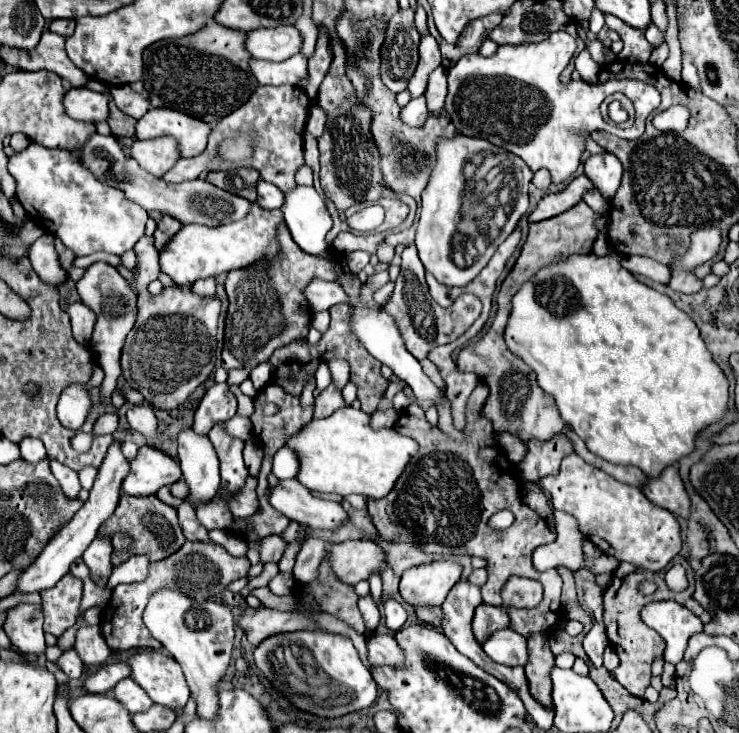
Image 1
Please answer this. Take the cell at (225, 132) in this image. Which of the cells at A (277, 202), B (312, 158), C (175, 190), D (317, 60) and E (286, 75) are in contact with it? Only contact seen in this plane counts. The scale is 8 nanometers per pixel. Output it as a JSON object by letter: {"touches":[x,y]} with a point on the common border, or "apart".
{"A":{"touches":[273,184]},"B":{"touches":[303,148]},"C":{"touches":[178,182]},"D":{"touches":[306,95]},"E":{"touches":[280,84]}}

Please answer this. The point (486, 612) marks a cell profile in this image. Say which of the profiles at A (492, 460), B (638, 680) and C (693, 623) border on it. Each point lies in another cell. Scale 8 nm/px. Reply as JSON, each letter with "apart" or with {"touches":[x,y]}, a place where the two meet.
{"A":{"touches":[491,605]},"B":"apart","C":"apart"}

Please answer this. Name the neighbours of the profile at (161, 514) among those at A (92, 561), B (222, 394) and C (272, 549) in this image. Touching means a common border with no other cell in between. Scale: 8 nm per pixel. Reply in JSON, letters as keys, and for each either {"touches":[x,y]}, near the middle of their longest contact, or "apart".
{"A":{"touches":[111,558]},"B":"apart","C":"apart"}

